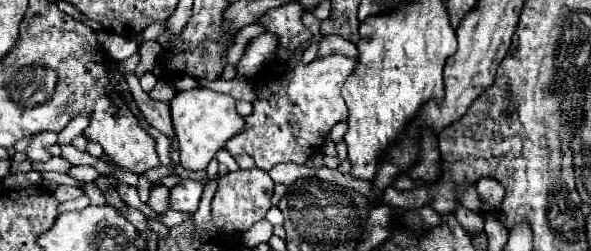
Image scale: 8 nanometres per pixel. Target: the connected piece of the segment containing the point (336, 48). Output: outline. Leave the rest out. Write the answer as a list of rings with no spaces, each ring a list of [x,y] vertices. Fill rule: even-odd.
[[[321,36],[317,58],[325,58],[331,54],[343,54],[343,56],[357,56],[357,48],[353,42],[343,40],[343,36]]]

